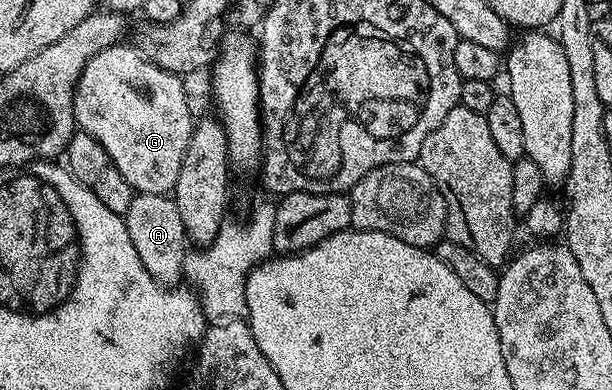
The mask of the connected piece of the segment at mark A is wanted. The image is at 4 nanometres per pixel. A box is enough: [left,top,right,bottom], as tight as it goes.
[123,194,188,284]

